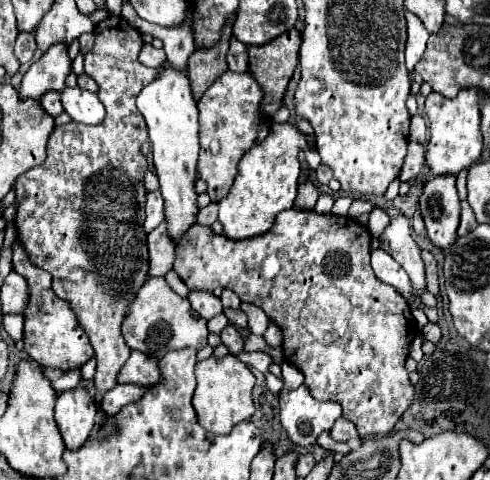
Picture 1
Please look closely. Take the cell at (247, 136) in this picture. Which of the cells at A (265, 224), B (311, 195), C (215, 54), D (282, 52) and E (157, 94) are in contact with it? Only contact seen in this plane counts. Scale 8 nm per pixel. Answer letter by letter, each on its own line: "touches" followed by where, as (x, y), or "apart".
A: touches (240, 161)
B: apart
C: touches (211, 84)
D: touches (263, 94)
E: touches (199, 140)

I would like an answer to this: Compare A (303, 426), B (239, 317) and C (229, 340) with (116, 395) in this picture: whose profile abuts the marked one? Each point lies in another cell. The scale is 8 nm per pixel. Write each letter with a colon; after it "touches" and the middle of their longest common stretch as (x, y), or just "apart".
A: apart
B: apart
C: apart

